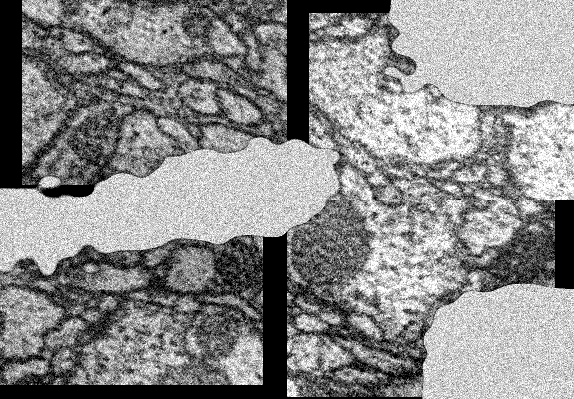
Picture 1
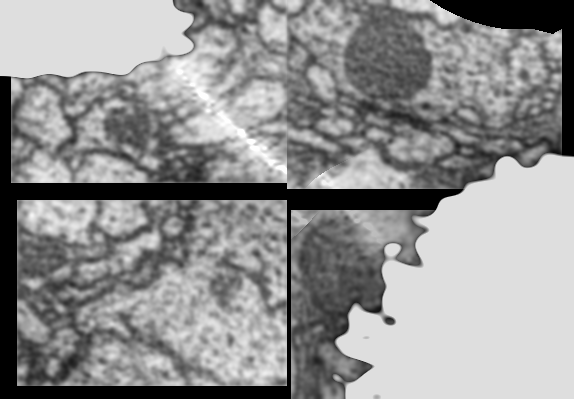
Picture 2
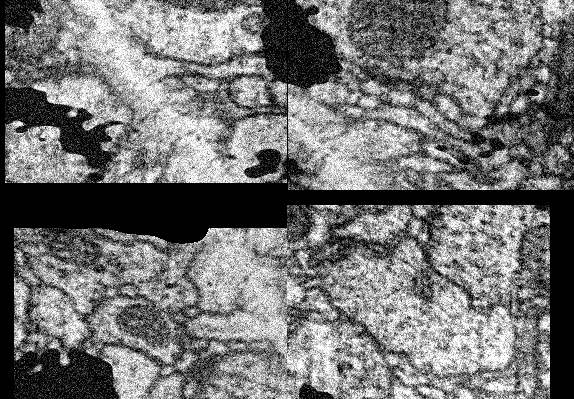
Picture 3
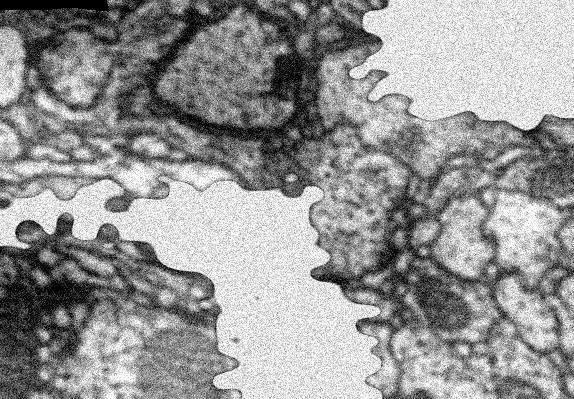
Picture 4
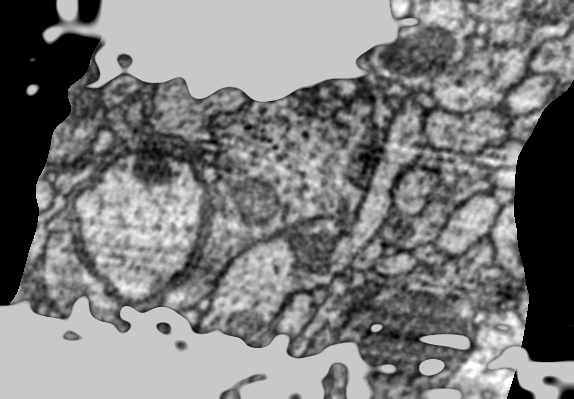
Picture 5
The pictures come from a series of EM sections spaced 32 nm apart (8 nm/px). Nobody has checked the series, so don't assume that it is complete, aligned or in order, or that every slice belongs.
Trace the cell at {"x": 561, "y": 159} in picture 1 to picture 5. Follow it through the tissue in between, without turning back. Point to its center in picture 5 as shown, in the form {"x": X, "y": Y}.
{"x": 141, "y": 216}

